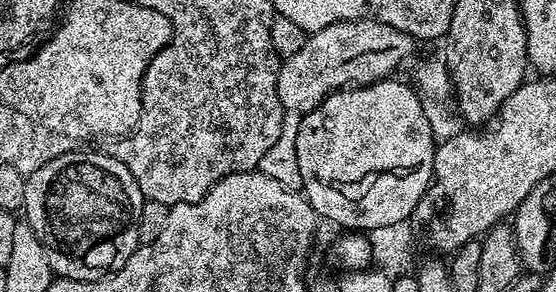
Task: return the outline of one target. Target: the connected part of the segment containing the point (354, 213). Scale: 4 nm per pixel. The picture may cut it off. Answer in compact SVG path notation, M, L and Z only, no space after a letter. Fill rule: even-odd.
M388 77L378 79L375 83L356 85L350 89L334 91L332 95L326 95L318 107L306 112L300 118L299 128L297 129L297 165L301 168L301 181L303 182L301 191L311 202L311 207L314 209L316 216L323 218L324 215L329 222L343 227L339 229L346 229L351 233L368 233L383 225L396 224L397 221L405 221L414 216L415 206L419 204L421 197L427 192L427 186L431 183L437 139L431 136L431 119L427 116L422 101L419 100L420 92L414 86L412 87L407 83L398 83L395 77Z

